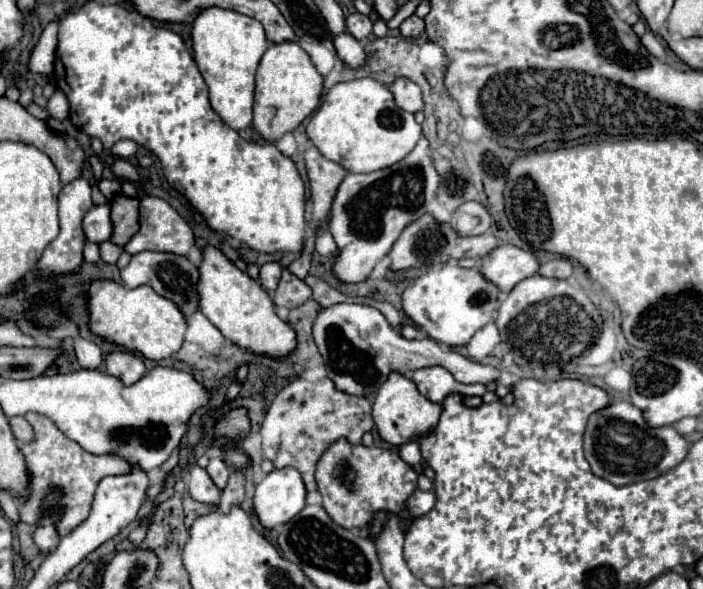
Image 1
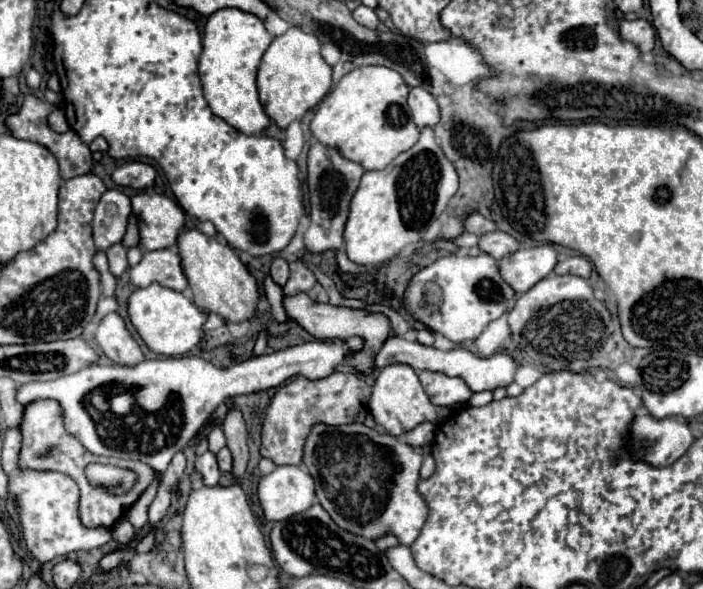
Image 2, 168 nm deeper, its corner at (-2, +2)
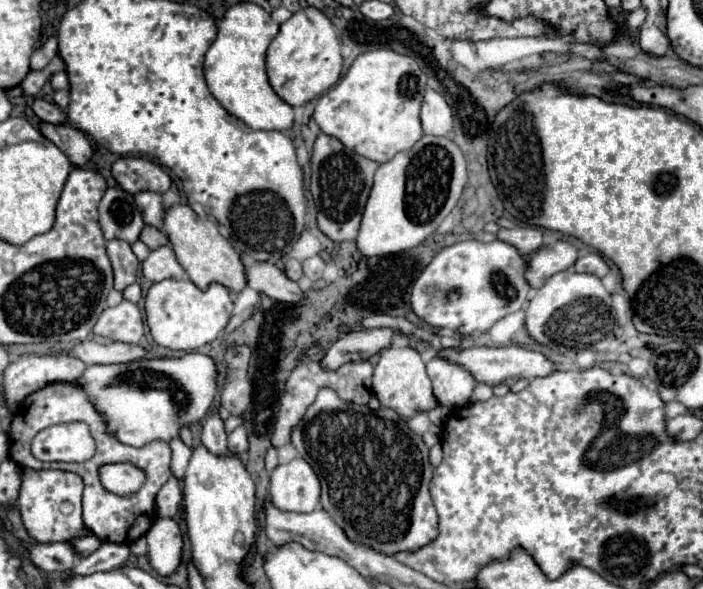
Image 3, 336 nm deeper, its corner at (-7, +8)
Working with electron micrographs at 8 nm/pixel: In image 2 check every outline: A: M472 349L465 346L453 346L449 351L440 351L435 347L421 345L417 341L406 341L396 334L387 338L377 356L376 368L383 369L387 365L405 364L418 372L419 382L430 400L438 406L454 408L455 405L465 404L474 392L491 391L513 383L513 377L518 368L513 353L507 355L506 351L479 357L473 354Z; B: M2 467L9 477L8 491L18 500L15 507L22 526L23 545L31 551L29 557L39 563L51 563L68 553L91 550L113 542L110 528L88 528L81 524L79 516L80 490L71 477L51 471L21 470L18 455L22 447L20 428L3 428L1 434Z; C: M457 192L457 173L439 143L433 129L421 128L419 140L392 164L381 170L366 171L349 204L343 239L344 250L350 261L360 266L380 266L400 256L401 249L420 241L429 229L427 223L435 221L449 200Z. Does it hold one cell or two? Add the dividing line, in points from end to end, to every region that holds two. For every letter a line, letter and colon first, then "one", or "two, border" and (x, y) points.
A: two, border (418, 372), (427, 369), (445, 372), (451, 376), (459, 376), (473, 392)
B: one
C: one

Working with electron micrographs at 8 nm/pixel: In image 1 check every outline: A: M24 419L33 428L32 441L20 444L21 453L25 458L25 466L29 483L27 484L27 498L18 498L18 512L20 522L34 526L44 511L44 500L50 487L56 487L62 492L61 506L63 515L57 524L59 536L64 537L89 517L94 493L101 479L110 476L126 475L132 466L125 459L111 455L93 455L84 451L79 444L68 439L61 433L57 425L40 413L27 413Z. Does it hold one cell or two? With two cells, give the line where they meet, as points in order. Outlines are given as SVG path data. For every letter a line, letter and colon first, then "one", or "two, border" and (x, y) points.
A: one

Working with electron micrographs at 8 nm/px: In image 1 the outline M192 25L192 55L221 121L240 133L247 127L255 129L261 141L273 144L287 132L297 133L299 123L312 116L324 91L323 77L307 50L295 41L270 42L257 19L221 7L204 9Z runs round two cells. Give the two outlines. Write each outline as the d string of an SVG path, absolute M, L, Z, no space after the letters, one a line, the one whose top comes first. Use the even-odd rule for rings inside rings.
M221 7L204 9L192 25L192 55L208 87L213 111L225 125L237 132L243 133L247 127L251 129L255 73L270 44L263 25L253 17Z
M295 41L270 42L255 73L252 131L255 129L261 135L261 141L273 144L287 132L297 133L299 123L303 121L303 125L319 105L321 91L323 77L306 49Z

